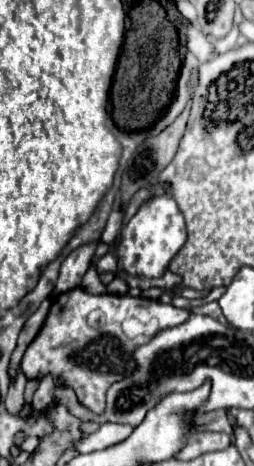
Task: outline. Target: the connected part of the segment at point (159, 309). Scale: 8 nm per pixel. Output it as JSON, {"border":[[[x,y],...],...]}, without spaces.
{"border":[[[76,287],[52,301],[42,329],[22,357],[22,373],[26,375],[26,379],[44,379],[50,373],[58,383],[74,389],[78,401],[84,407],[102,415],[106,405],[106,391],[112,383],[122,381],[124,377],[130,377],[134,373],[136,361],[132,359],[132,353],[140,345],[148,343],[148,337],[128,339],[124,335],[122,321],[128,317],[156,317],[162,329],[170,329],[184,323],[188,319],[188,311],[160,303],[156,299],[112,293],[92,295],[82,287]]]}

